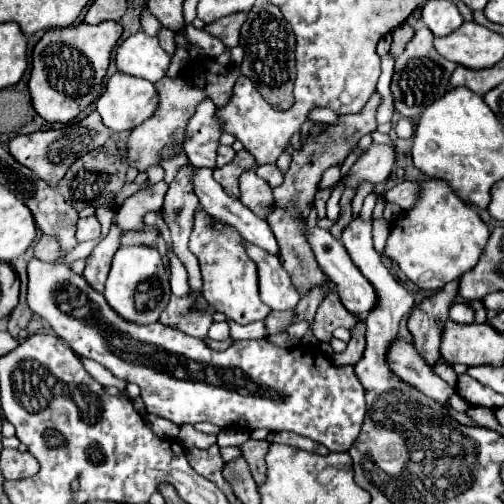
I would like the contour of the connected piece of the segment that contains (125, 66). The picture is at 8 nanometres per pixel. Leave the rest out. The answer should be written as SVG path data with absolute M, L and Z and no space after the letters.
M145 32L131 34L115 48L117 70L149 82L157 82L165 76L169 60L171 58L159 46L157 38L151 38Z

